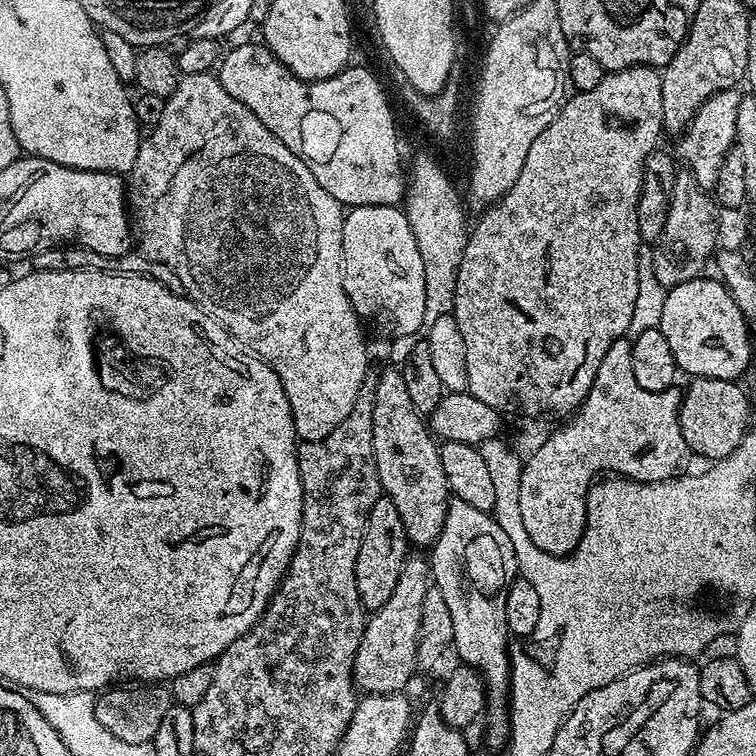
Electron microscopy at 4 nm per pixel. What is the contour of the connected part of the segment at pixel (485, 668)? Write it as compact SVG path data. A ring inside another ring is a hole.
M449 499L442 534L438 534L430 549L430 580L446 600L454 628L451 647L467 667L476 669L484 679L488 740L496 750L503 749L508 738L512 666L506 594L517 576L514 546L510 546L510 538L498 526L495 515L474 510L474 506L461 500Z

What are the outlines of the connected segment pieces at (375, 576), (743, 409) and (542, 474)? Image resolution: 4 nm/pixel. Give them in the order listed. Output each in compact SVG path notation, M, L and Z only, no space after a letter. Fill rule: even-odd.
M381 494L374 506L370 506L366 534L356 563L356 585L365 609L375 610L382 606L382 602L387 602L394 586L398 586L398 574L402 574L402 566L409 555L410 545L402 518L398 518L398 506L394 506L389 496Z
M701 376L682 392L680 401L680 425L682 438L686 438L689 453L705 456L708 462L726 458L741 442L750 427L748 420L748 396L734 380L719 380Z
M523 468L520 470L520 481L518 482L518 511L522 514L522 526L526 526L526 534L530 534L530 542L534 542L534 546L538 546L538 550L542 550L551 556L569 556L571 552L578 546L578 542L584 533L586 526L586 498L589 488L601 473L596 468Z

